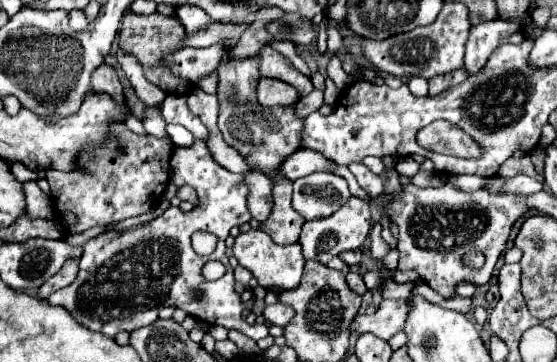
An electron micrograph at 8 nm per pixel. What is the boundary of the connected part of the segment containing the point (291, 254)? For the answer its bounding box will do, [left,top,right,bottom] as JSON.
[234,230,304,290]

